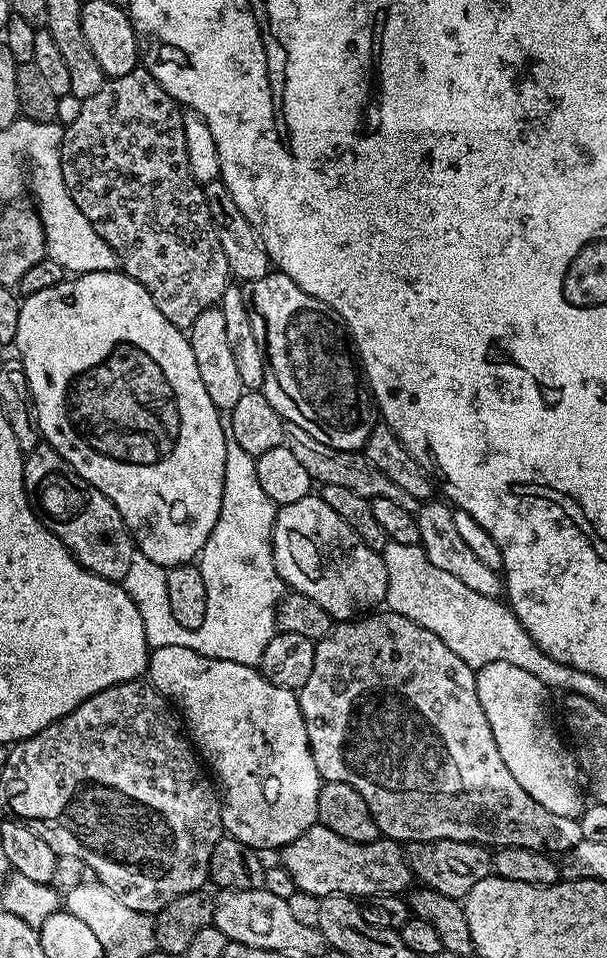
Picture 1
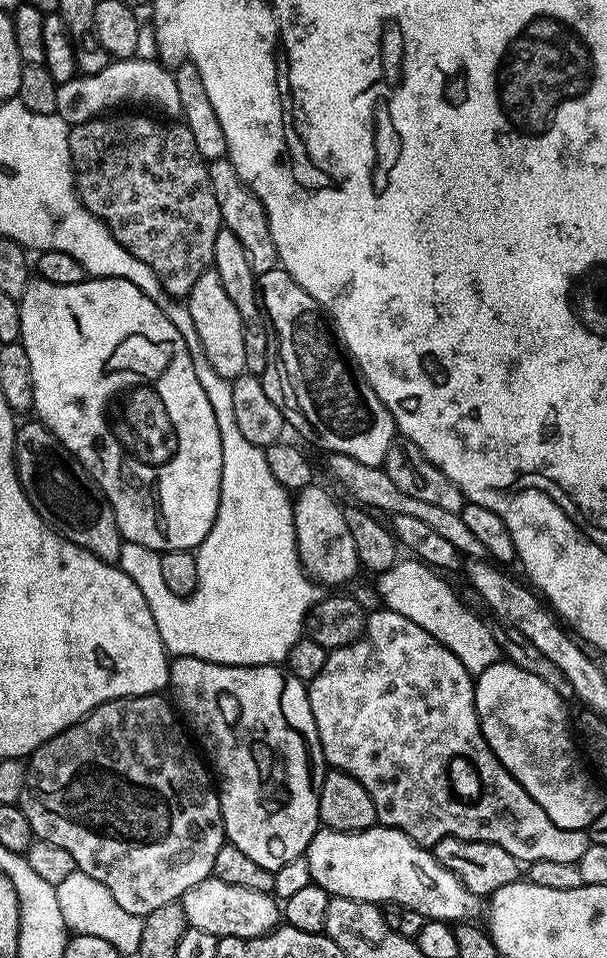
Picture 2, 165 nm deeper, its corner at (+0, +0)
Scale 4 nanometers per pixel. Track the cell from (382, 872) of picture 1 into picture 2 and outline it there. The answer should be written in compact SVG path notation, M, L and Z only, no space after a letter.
M373 826L361 832L336 832L321 827L314 834L306 855L312 883L326 890L329 897L354 898L377 906L410 906L410 910L418 910L425 920L472 922L479 912L481 915L481 897L466 890L425 845L415 844L396 828Z

